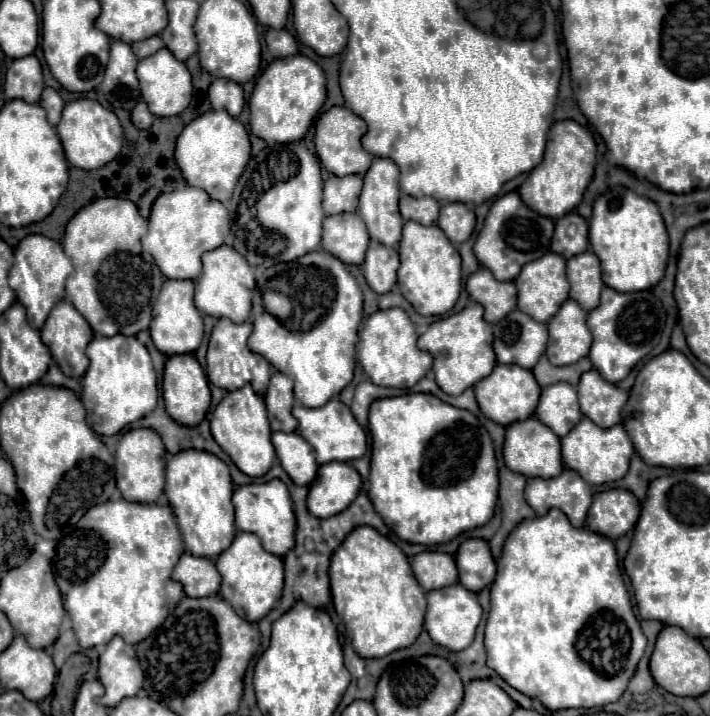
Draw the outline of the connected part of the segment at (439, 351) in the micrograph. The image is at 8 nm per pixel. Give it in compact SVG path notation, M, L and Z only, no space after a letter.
M477 302L467 304L461 312L451 314L439 322L433 322L425 334L419 336L417 346L433 356L433 374L435 382L445 394L461 394L465 388L471 388L475 382L485 378L495 366L493 354L493 328L483 318L483 306Z

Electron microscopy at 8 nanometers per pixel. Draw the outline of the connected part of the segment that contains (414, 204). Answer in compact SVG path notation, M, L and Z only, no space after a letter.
M401 196L399 200L399 210L403 220L415 220L423 226L431 226L437 222L439 216L439 202L431 196L421 196L421 198L413 198L413 196Z

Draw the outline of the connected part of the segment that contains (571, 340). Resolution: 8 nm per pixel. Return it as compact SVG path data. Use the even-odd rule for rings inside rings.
M565 300L561 310L547 322L549 342L547 342L547 358L555 366L565 366L581 360L589 354L591 332L585 322L587 314L573 300Z

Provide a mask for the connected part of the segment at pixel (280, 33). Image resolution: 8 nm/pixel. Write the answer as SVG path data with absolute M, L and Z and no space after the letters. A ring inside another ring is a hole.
M269 28L265 32L265 44L267 44L267 50L271 52L271 56L275 56L275 58L297 54L297 42L287 30Z

